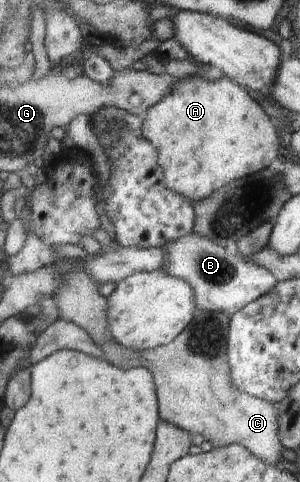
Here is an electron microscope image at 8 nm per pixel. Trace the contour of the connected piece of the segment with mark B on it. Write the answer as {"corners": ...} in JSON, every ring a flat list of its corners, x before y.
{"corners":[[194,230,166,243,162,250,165,259,161,269,191,285,198,311,221,312,231,317,248,303,267,295,278,282,269,269,247,261,234,249,225,249]]}

